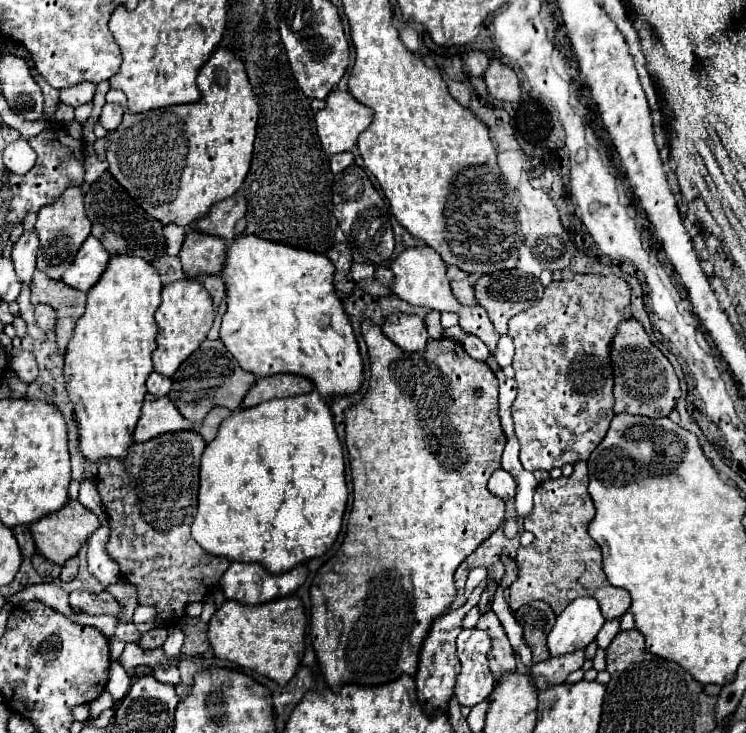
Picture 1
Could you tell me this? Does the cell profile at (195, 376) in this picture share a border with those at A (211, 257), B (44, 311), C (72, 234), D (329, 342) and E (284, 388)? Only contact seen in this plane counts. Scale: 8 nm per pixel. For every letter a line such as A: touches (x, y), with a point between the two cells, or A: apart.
A: apart
B: apart
C: apart
D: touches (236, 360)
E: touches (248, 392)

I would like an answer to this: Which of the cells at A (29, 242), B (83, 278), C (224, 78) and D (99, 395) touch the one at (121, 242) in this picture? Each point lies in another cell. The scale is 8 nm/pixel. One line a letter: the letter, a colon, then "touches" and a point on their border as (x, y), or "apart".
A: apart
B: touches (101, 244)
C: touches (133, 198)
D: touches (134, 255)

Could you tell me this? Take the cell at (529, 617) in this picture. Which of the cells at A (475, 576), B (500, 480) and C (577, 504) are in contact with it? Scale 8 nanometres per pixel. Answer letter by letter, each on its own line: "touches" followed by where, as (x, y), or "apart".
A: apart
B: apart
C: touches (541, 600)

